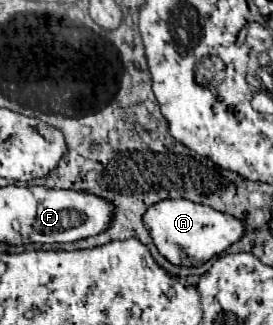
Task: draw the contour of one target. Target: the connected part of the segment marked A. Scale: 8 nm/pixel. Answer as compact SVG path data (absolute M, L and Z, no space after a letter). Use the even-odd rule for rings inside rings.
M163 199L153 203L143 215L145 227L149 227L149 235L157 247L157 251L173 265L195 267L207 263L211 257L223 253L229 245L241 239L245 227L235 217L227 213L215 211L207 205L193 203L187 199Z

